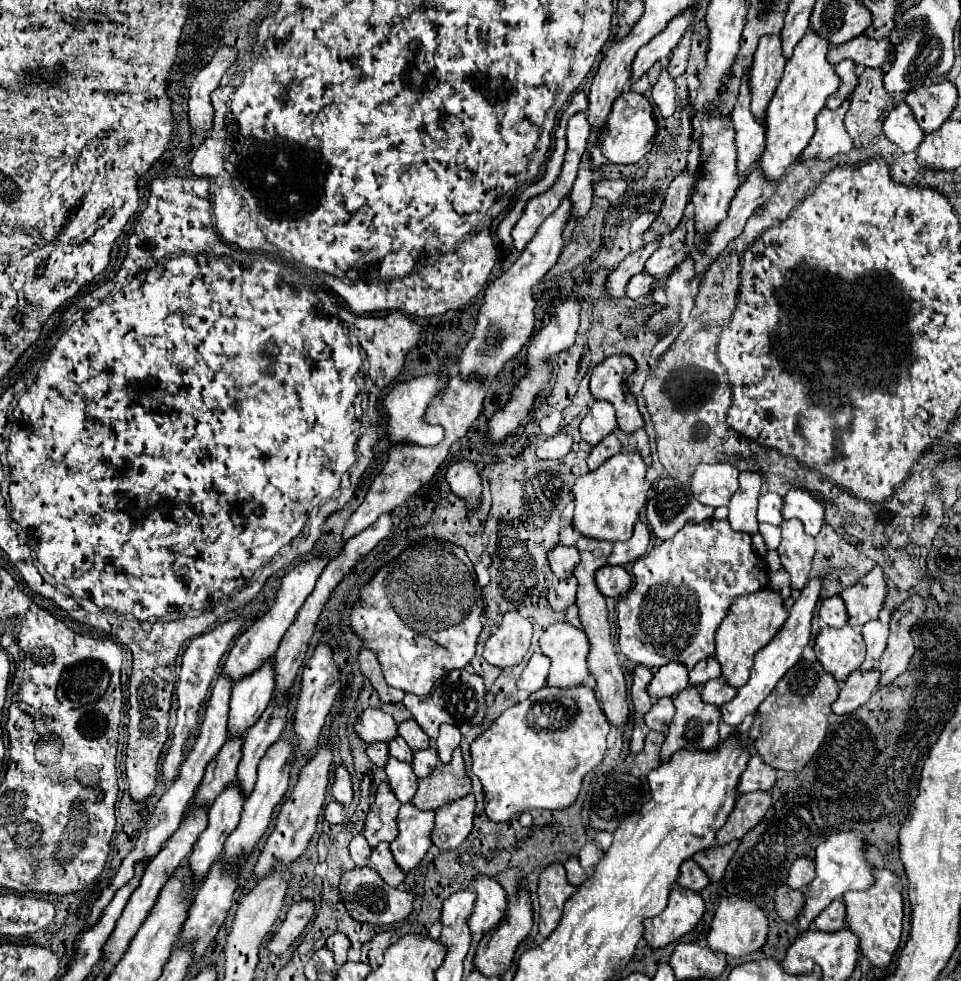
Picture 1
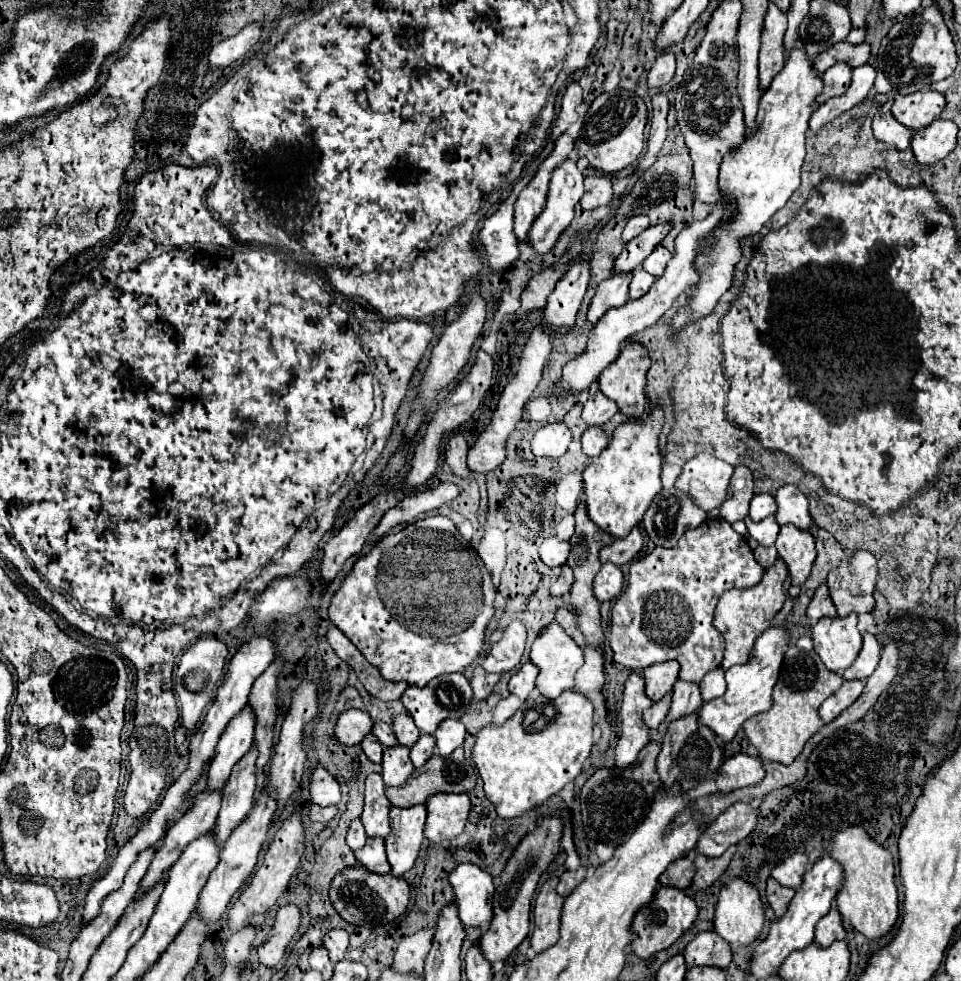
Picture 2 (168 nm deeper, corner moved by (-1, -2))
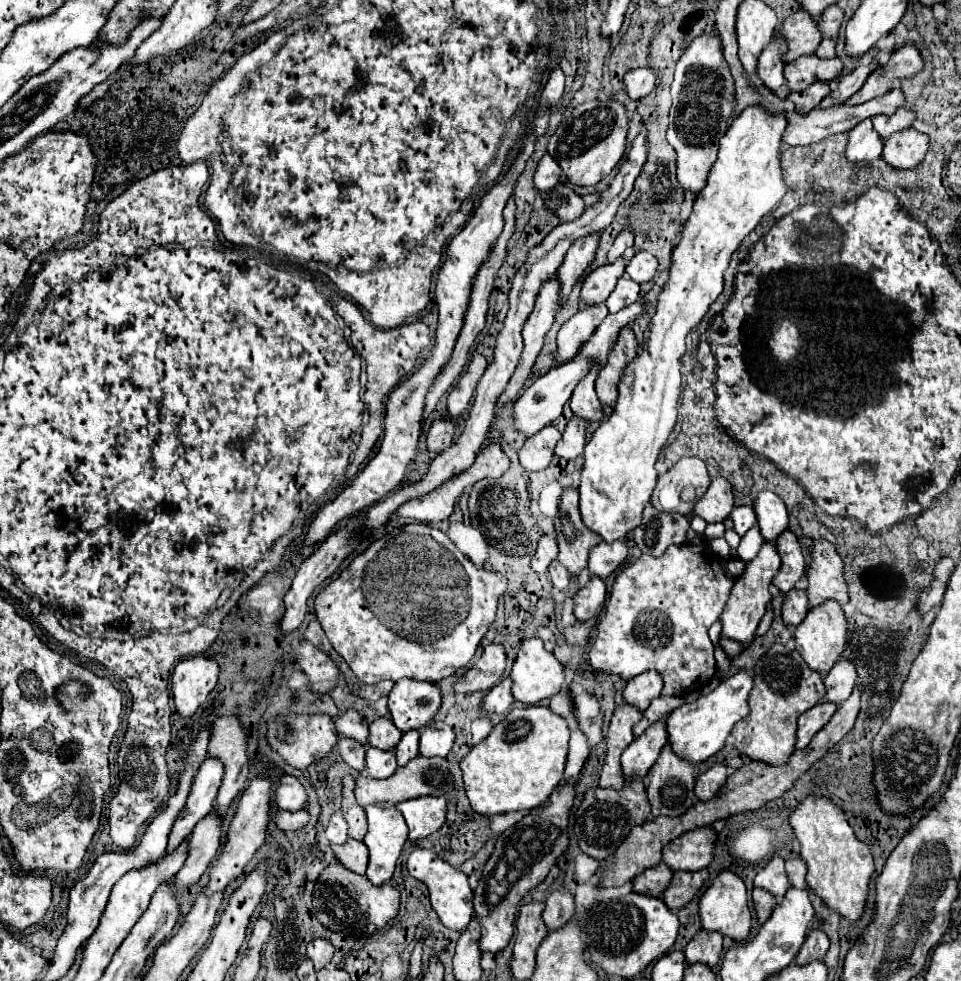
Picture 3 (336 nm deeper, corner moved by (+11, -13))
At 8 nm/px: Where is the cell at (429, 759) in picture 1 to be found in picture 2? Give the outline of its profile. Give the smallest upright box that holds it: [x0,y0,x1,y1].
[410,734,436,768]

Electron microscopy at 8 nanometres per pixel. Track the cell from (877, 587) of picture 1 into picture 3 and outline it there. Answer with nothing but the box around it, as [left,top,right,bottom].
[808,541,848,607]

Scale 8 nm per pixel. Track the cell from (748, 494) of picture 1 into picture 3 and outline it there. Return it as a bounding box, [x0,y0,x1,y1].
[694,477,734,523]

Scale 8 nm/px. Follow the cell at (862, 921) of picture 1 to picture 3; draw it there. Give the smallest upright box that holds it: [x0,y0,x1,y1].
[790,799,876,923]

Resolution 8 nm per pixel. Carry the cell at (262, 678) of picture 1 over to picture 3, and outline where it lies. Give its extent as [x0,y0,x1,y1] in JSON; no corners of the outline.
[168,757,224,851]

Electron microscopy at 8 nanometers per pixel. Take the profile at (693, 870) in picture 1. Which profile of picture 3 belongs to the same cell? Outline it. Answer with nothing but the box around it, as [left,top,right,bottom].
[634,863,674,897]

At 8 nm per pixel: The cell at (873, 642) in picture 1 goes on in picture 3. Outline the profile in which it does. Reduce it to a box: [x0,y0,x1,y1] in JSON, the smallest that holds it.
[824,659,858,705]

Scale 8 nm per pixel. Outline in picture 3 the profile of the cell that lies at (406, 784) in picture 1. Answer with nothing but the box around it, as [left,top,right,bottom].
[364,747,396,779]

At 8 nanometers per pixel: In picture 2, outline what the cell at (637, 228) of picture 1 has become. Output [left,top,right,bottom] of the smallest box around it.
[622,214,650,242]

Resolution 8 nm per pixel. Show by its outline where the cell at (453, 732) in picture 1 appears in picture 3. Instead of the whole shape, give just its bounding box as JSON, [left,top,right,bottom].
[420,723,454,757]

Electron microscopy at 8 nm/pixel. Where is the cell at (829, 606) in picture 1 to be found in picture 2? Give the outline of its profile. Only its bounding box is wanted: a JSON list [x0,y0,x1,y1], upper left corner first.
[806,584,836,622]

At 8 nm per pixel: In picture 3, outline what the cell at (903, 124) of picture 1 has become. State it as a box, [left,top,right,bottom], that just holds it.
[846,119,884,163]

